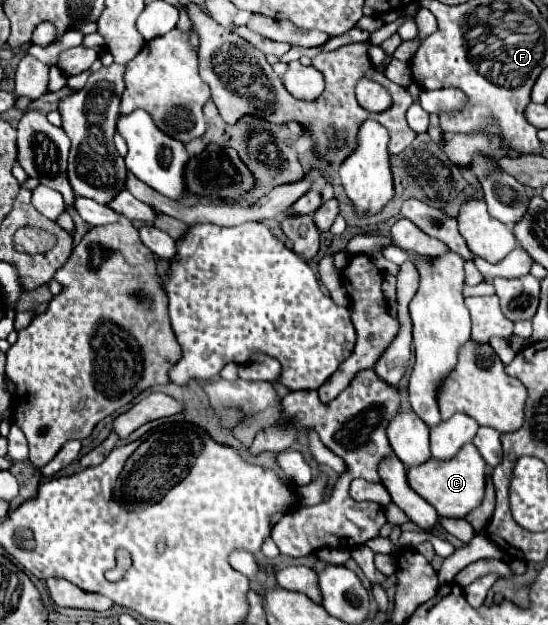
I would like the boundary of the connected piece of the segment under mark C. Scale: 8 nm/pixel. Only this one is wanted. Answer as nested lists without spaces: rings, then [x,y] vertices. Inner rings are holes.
[[[466,444],[460,454],[452,460],[434,460],[430,458],[426,464],[408,468],[408,484],[416,490],[428,504],[436,508],[440,518],[466,518],[470,510],[478,508],[484,498],[486,484],[486,462],[474,444]]]

